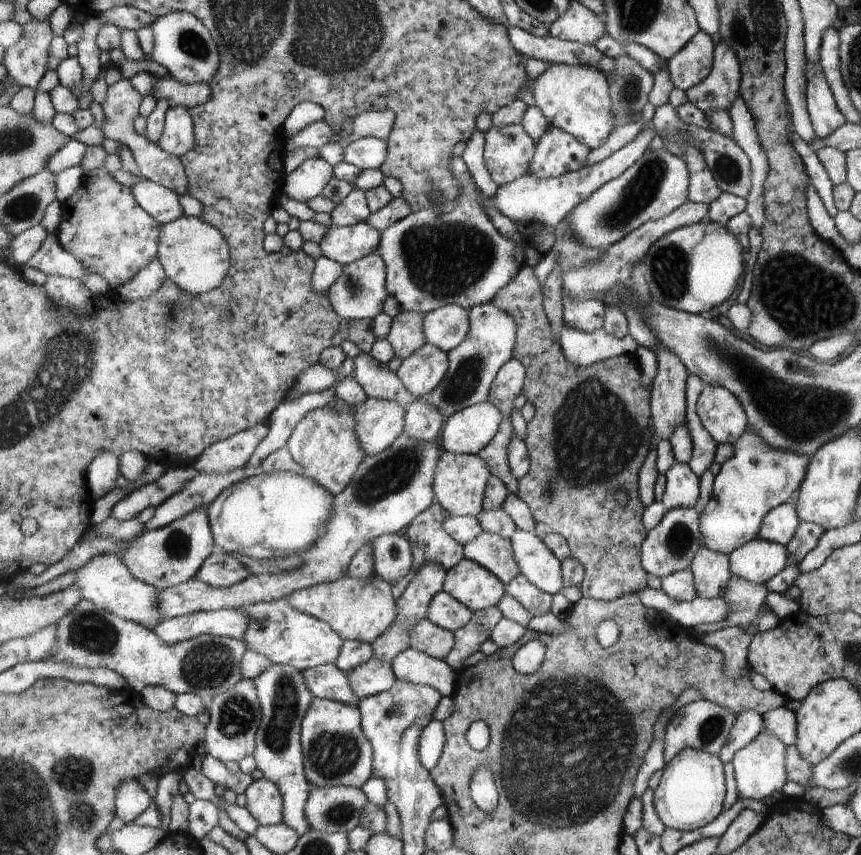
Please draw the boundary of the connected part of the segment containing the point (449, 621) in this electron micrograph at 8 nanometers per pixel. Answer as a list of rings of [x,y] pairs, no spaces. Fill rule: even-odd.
[[[447,591],[439,592],[429,608],[428,619],[433,624],[456,633],[461,628],[465,628],[473,618],[474,611],[467,608],[466,604],[459,602],[451,593]]]

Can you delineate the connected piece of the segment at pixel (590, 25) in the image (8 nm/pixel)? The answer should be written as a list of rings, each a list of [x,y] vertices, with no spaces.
[[[579,1],[571,3],[567,14],[563,14],[557,22],[549,25],[551,37],[564,41],[584,42],[594,46],[594,42],[608,35],[606,22],[593,10]]]

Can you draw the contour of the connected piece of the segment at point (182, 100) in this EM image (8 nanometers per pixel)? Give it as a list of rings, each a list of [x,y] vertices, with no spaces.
[[[168,73],[157,77],[157,90],[153,97],[167,100],[170,106],[183,106],[188,109],[207,104],[211,100],[212,90],[207,84],[181,84]]]

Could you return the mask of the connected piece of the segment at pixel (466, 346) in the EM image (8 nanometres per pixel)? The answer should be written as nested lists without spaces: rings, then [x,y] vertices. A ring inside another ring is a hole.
[[[493,302],[470,308],[470,323],[468,338],[450,352],[450,371],[446,379],[427,397],[433,406],[437,406],[437,410],[441,410],[445,419],[467,407],[490,400],[496,376],[514,357],[515,344],[518,343],[515,318]]]

